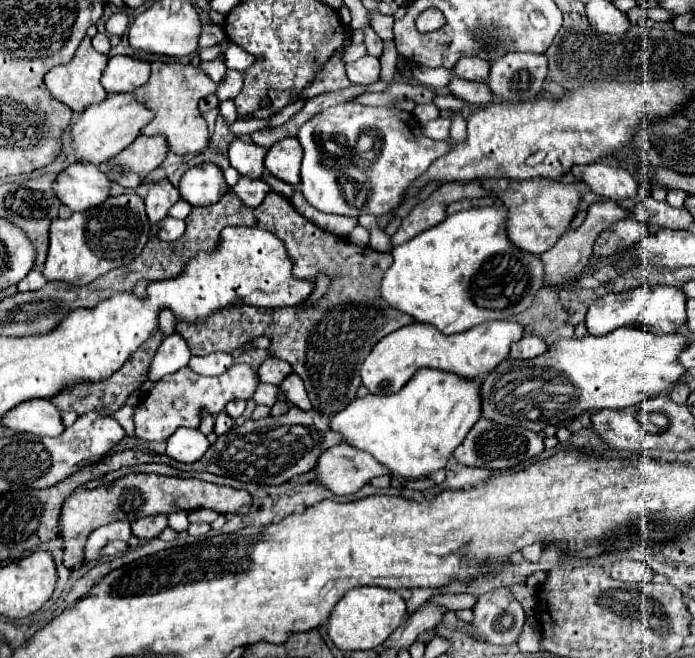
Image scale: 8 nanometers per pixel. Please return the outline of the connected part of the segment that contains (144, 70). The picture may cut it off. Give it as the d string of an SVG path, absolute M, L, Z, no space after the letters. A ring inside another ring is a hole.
M113 56L103 74L103 88L107 92L135 92L149 80L149 62L131 56Z

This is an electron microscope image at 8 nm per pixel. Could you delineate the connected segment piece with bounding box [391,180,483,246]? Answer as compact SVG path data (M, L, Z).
M479 180L475 182L445 182L441 184L427 200L419 202L407 218L401 222L399 230L391 236L391 244L399 246L411 240L413 236L433 228L435 224L445 220L445 208L451 202L463 200L463 198L479 198L483 196L483 186Z

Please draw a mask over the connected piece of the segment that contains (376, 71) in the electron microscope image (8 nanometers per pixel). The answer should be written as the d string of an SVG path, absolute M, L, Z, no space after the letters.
M363 56L361 60L357 60L353 64L347 64L347 76L353 84L359 84L359 86L375 84L381 78L379 60L373 58L373 56Z

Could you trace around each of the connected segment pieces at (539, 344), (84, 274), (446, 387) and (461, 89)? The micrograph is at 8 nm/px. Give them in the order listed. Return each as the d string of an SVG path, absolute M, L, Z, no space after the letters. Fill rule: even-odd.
M523 336L517 344L511 346L509 356L511 358L521 358L521 360L529 360L529 358L537 358L543 352L547 352L547 344L545 340L537 338L537 336Z
M137 194L109 196L103 204L85 212L75 212L67 220L57 218L49 228L49 252L43 276L69 284L89 284L109 270L137 258L149 238L149 230L151 224L145 214L143 198Z
M421 368L415 376L395 394L377 396L367 394L363 398L355 398L343 412L331 418L331 428L345 436L345 442L373 454L383 466L387 466L393 476L403 480L417 480L445 468L453 450L465 440L467 432L481 418L481 380L461 378L451 372L441 372L433 368Z
M453 78L451 84L451 94L461 98L463 102L469 104L489 104L493 100L493 92L485 82L471 82L471 80L463 80L463 78Z

